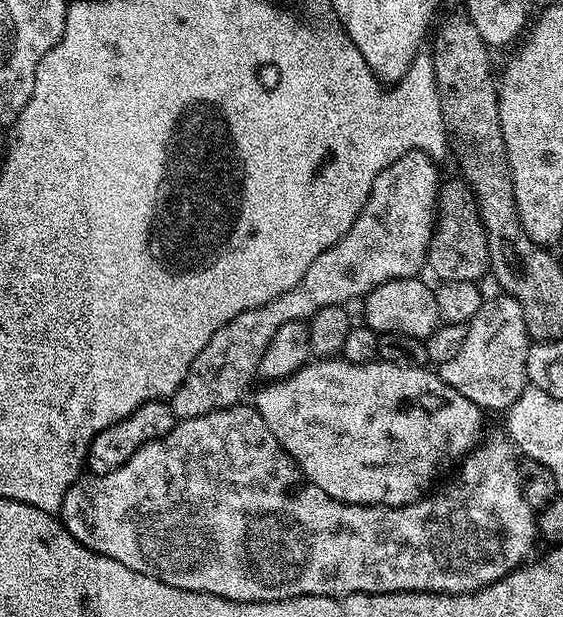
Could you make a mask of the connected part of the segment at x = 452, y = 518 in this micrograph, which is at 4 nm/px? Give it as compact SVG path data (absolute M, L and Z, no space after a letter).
M242 403L229 409L199 415L195 419L178 420L176 427L167 431L163 439L155 439L139 447L139 451L135 451L135 455L131 455L131 459L127 459L127 463L123 463L115 471L78 476L65 493L59 507L59 520L65 530L92 553L107 555L107 559L115 559L115 563L123 563L123 567L131 567L131 571L151 575L171 587L179 587L192 593L215 595L228 601L289 601L293 597L338 598L352 593L473 593L476 589L503 579L518 565L526 564L533 544L539 541L535 510L528 505L520 489L519 457L514 446L505 439L487 441L478 444L460 462L461 470L459 465L452 474L453 482L442 493L430 492L420 501L403 507L348 505L331 499L327 491L319 491L315 483L307 480L301 474L301 468L291 459L291 455L283 451L279 439L271 435L267 423L263 423L263 415L259 415L259 411L252 404Z

